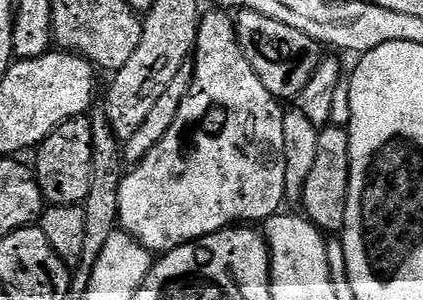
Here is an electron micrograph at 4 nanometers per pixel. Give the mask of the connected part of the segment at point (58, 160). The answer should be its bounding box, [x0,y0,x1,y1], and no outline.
[36,118,94,206]

